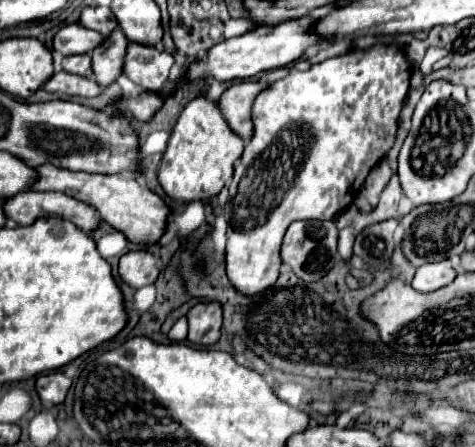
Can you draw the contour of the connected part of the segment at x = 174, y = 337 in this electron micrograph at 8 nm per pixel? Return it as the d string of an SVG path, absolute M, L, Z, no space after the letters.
M179 318L177 322L175 322L175 326L169 330L169 340L171 342L181 342L181 340L185 340L187 338L187 318Z

